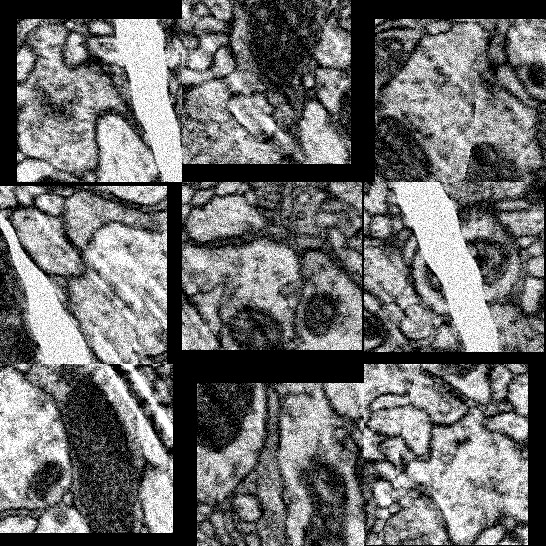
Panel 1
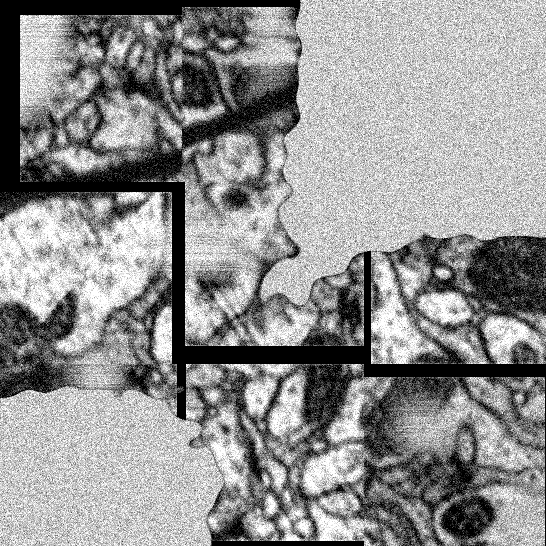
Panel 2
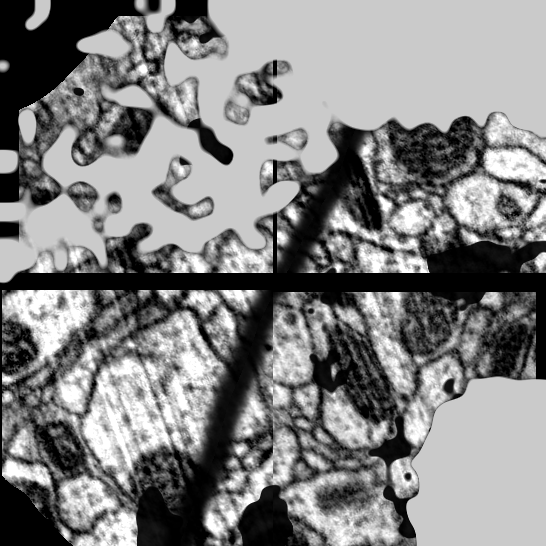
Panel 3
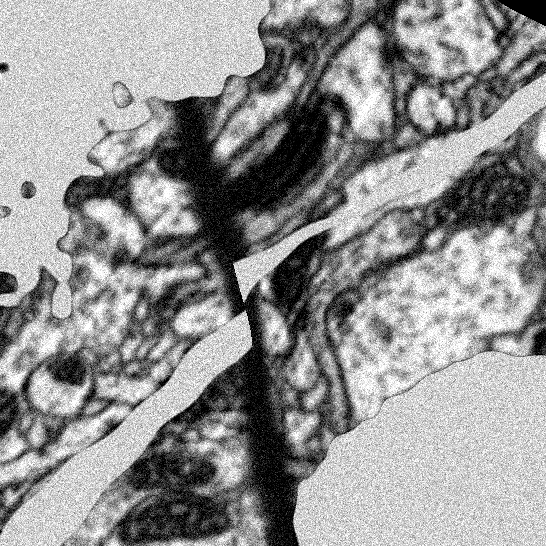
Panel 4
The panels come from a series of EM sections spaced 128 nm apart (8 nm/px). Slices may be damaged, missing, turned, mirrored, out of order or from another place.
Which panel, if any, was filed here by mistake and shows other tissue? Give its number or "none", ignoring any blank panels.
4

